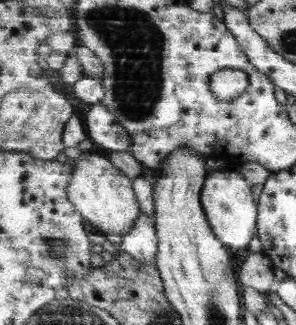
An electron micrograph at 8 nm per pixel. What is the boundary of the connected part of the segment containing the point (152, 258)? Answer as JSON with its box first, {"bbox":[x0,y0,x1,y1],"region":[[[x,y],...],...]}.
{"bbox":[120,213,159,263],"region":[[[142,213],[132,231],[122,237],[120,248],[141,263],[156,263],[159,237],[154,218]]]}

